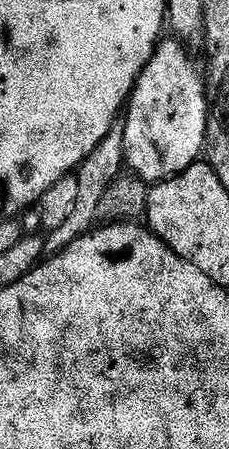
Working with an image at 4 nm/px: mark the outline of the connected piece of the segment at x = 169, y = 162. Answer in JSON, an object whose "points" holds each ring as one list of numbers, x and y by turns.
{"points":[[173,37,162,38,151,61,137,78,137,86,129,97,127,110,123,115,125,129,125,167,138,179,150,185,183,173,192,163,202,158,205,149,205,130,209,120,207,79,193,64,191,56,185,52,186,44]]}

